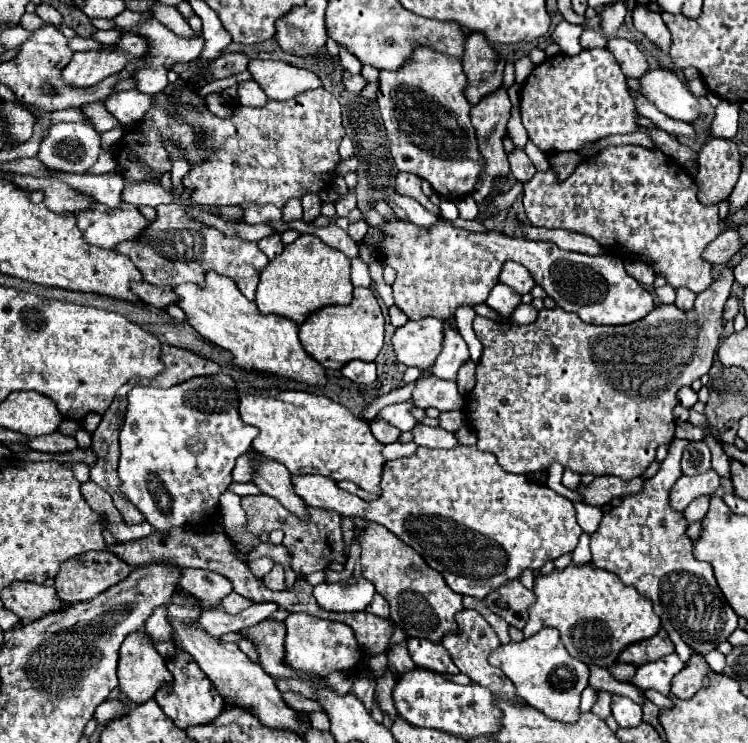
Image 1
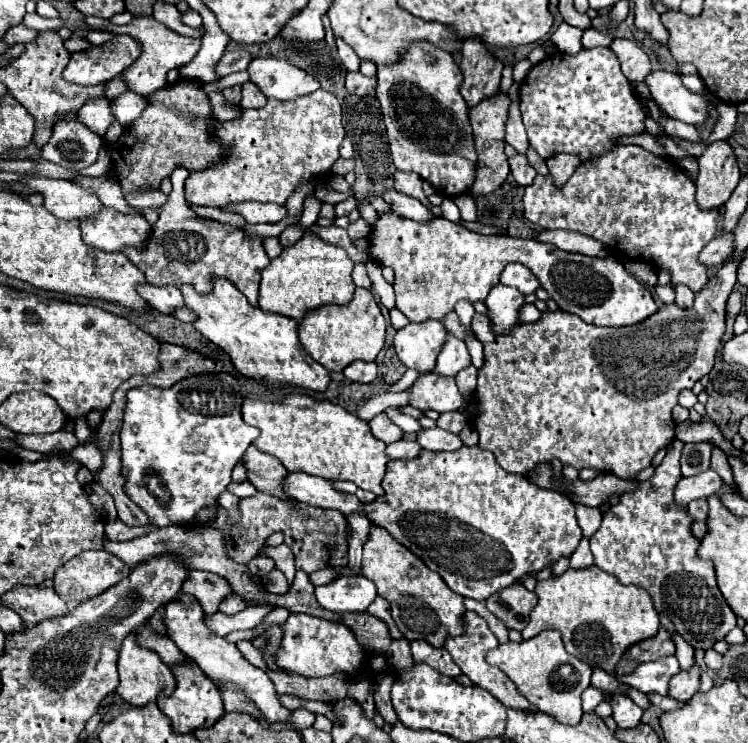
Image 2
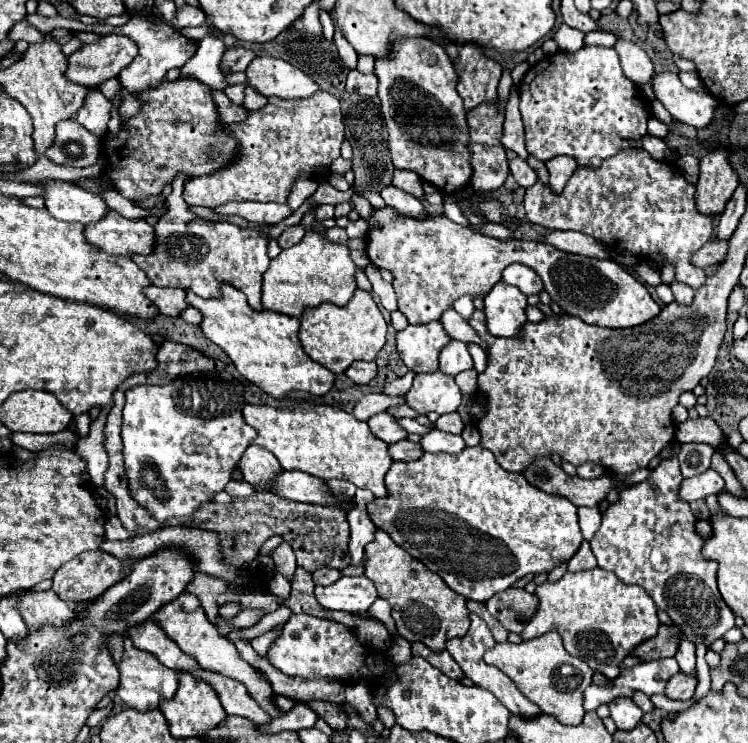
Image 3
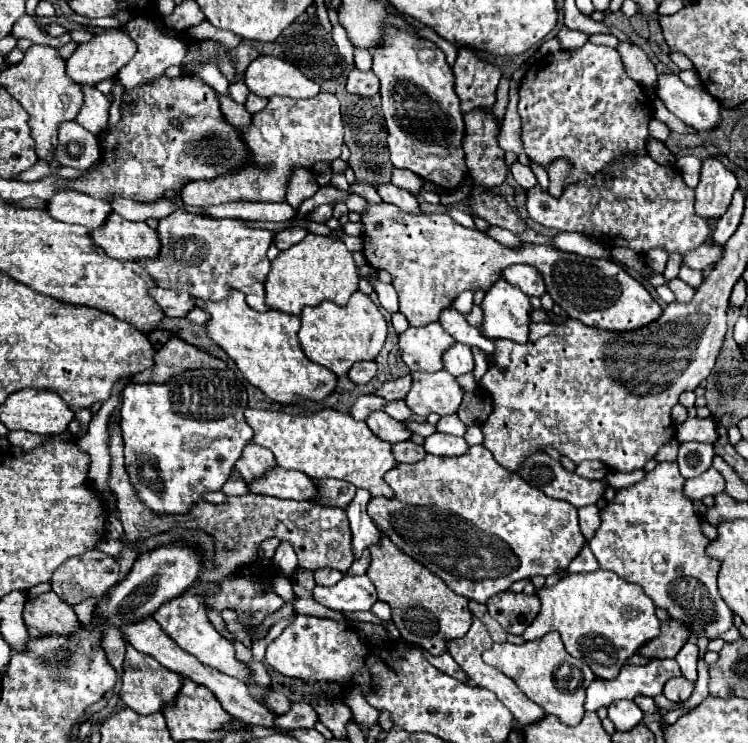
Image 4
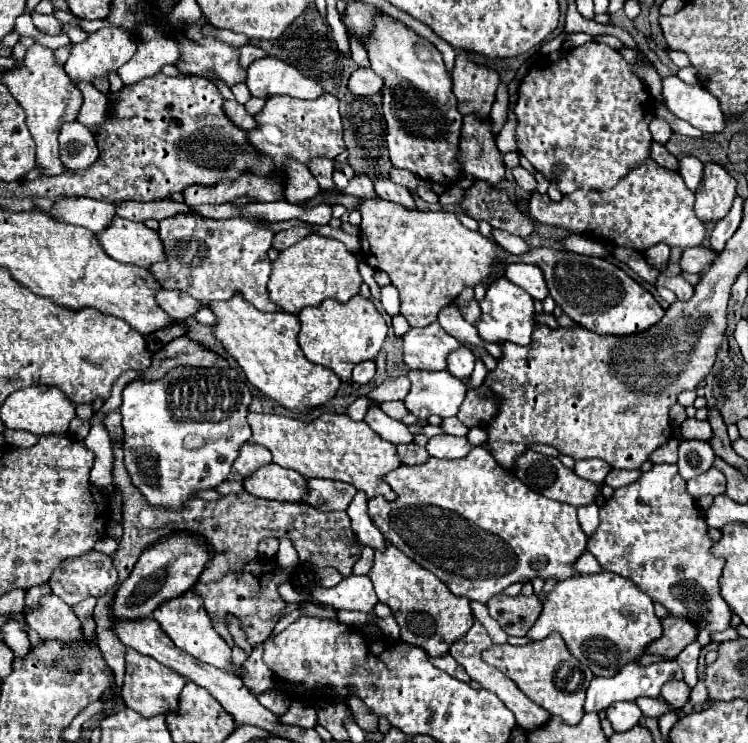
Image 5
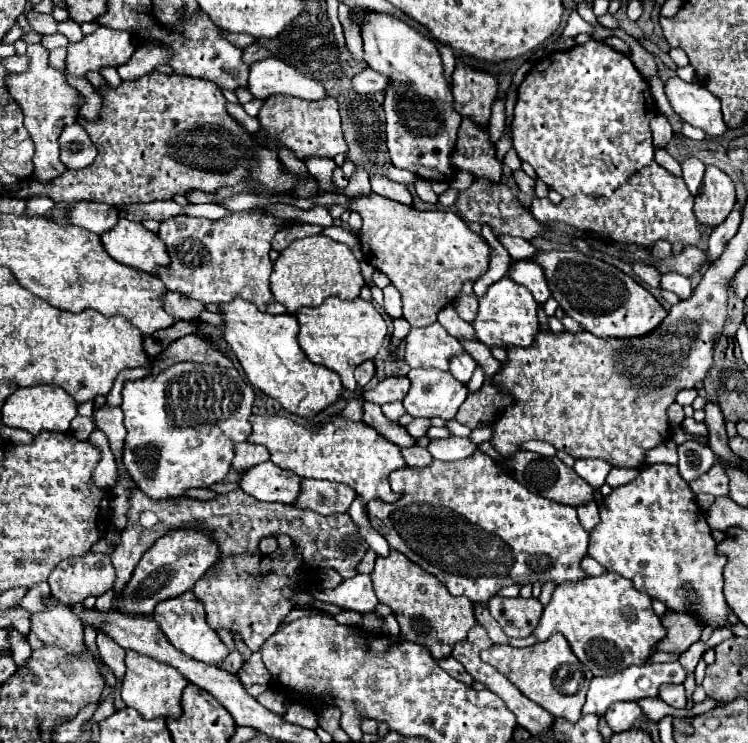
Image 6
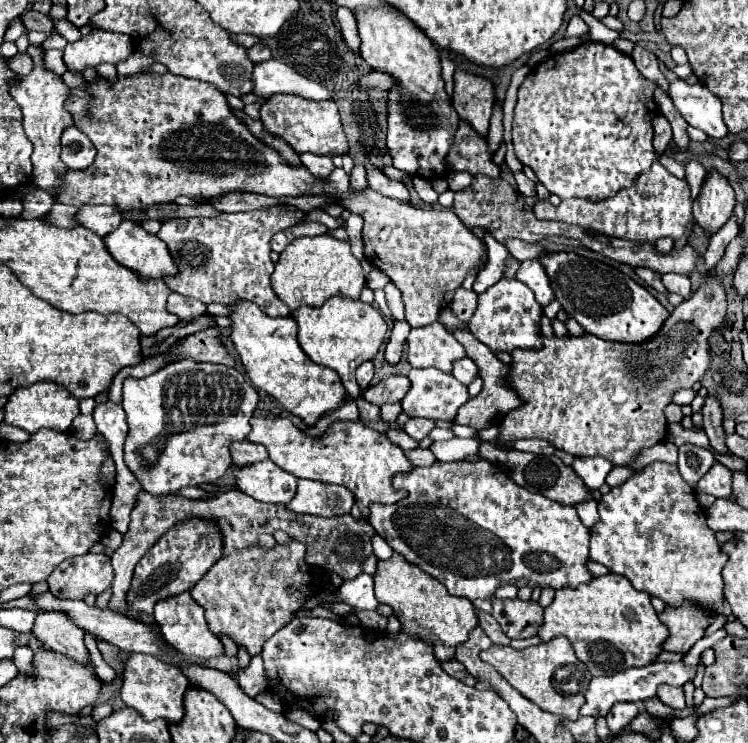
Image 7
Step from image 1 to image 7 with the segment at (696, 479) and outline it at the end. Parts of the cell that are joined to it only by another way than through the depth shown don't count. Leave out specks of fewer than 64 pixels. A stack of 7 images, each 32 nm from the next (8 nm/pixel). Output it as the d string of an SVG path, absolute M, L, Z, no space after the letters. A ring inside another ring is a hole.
M714 462L710 472L702 476L698 488L714 498L728 498L732 494L732 472L720 462Z

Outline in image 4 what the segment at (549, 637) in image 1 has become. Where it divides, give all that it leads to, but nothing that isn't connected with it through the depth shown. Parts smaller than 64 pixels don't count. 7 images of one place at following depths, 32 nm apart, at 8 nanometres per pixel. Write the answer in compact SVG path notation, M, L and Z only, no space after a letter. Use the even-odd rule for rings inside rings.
M550 632L546 638L526 642L522 646L514 646L508 642L494 644L482 654L482 658L486 664L508 674L516 682L516 686L548 714L558 716L568 726L580 724L584 716L584 692L594 680L594 674L586 664L566 652L558 632Z

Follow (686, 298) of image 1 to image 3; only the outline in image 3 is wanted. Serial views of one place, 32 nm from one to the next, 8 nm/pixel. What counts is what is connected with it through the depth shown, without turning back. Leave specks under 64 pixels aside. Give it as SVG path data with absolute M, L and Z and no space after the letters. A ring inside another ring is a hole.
M672 280L672 282L670 282L670 288L672 288L672 292L674 292L678 304L690 304L690 302L692 302L694 290L692 290L688 284L678 282L678 280Z

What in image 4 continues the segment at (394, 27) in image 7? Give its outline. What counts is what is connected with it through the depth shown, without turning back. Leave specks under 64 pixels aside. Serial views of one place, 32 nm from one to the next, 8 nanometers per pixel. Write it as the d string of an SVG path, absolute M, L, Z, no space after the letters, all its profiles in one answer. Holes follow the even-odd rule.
M384 28L382 40L376 50L372 50L372 72L380 78L380 96L382 96L382 112L388 126L388 150L390 160L396 168L406 168L418 174L420 178L442 186L444 190L454 190L466 178L464 168L464 116L460 112L460 100L454 92L454 76L452 68L446 64L444 52L436 48L436 44L428 44L428 48L420 48L420 40L406 30L400 28Z

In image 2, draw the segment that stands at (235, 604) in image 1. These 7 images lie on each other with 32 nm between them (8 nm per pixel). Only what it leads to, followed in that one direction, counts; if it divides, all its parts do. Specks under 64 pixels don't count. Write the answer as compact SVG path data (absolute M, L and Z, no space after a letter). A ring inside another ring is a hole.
M232 594L228 600L222 600L222 604L220 604L220 612L222 612L222 614L228 614L228 616L238 614L238 612L244 610L244 608L246 608L244 600L238 598L236 594Z

